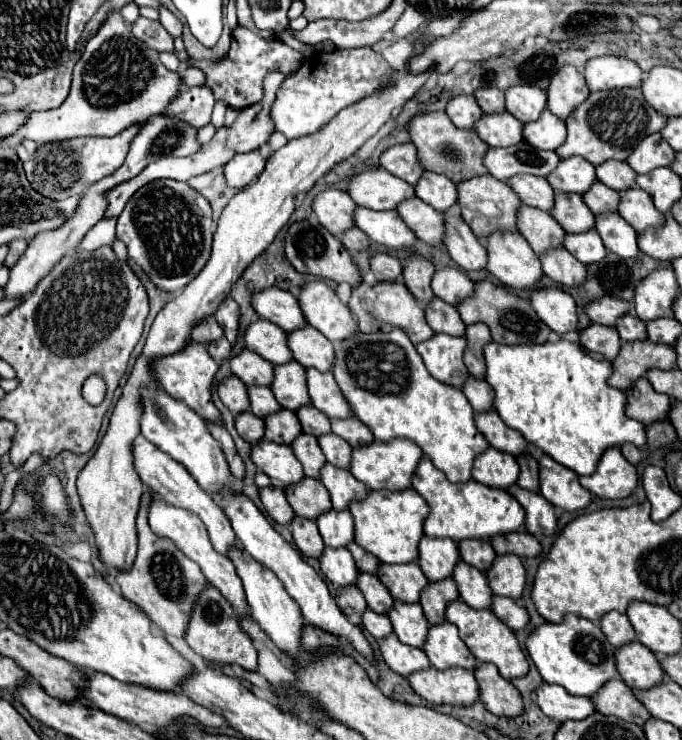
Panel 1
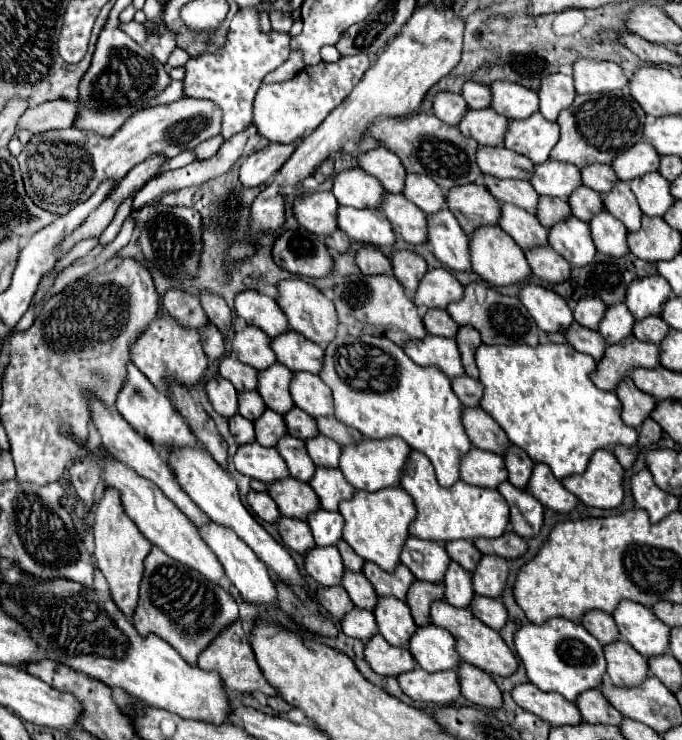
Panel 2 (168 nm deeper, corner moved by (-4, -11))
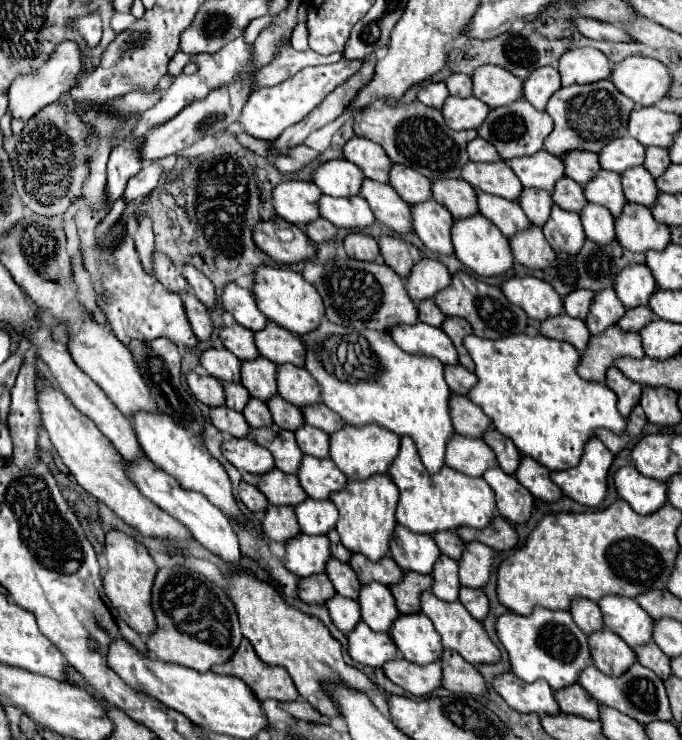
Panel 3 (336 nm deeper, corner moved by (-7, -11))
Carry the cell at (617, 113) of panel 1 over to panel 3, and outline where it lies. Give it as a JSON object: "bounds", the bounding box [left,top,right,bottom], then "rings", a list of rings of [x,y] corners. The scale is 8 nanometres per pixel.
{"bounds":[544,80,634,156],"rings":[[[610,80],[560,88],[546,104],[546,112],[554,120],[554,130],[546,136],[544,148],[554,156],[562,156],[568,150],[588,150],[598,154],[610,140],[626,136],[626,116],[630,114],[630,108],[634,108],[634,102],[622,96]]]}

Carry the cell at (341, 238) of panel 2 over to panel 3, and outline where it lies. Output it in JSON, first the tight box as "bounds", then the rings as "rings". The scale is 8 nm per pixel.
{"bounds":[304,218,336,244],"rings":[[[316,218],[314,222],[306,224],[304,232],[314,244],[322,244],[322,242],[328,242],[328,240],[336,238],[336,226],[330,224],[328,220],[322,220],[322,218]]]}

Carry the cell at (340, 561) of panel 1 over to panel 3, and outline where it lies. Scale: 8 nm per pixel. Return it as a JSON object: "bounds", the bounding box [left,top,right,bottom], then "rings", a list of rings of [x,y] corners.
{"bounds":[284,534,330,578],"rings":[[[298,534],[286,542],[284,566],[300,578],[324,572],[328,558],[330,558],[330,544],[326,536]]]}

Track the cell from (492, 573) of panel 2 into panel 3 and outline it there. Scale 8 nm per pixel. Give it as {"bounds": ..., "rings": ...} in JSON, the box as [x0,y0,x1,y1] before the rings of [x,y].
{"bounds":[458,542,494,588],"rings":[[[468,542],[458,560],[458,578],[462,586],[482,588],[490,578],[494,550],[482,542]]]}

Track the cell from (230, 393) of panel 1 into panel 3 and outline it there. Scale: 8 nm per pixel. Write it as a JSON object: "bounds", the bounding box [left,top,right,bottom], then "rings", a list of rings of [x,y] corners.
{"bounds":[186,370,222,408],"rings":[[[190,370],[186,374],[186,382],[190,386],[190,392],[206,406],[210,406],[210,408],[222,406],[222,384],[218,380],[214,380],[210,374],[198,374],[198,372]]]}

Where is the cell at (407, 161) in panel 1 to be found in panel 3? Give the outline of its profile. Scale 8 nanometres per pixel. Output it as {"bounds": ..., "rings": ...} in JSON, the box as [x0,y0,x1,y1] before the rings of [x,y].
{"bounds":[342,136,392,182],"rings":[[[352,136],[342,150],[344,150],[344,158],[354,162],[366,178],[376,182],[386,182],[386,172],[390,172],[392,162],[382,152],[382,148],[378,148],[378,144],[360,136]]]}

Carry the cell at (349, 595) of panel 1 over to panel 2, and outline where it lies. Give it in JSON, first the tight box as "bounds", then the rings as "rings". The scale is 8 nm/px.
{"bounds":[315,586,355,620],"rings":[[[335,586],[335,588],[321,588],[315,598],[321,602],[321,606],[325,606],[333,618],[337,620],[343,620],[345,614],[349,614],[355,604],[351,602],[349,594],[345,592],[343,586]]]}

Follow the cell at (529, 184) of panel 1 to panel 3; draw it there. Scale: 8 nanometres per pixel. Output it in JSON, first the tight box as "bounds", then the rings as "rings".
{"bounds":[462,160,522,200],"rings":[[[504,160],[500,162],[468,162],[462,166],[462,178],[474,188],[494,196],[502,196],[506,200],[516,200],[518,192],[522,192],[522,184],[518,176],[508,168]]]}

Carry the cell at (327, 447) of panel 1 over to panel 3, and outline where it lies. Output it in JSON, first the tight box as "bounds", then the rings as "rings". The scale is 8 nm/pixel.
{"bounds":[296,424,328,458],"rings":[[[302,424],[296,432],[296,442],[298,442],[298,448],[304,452],[304,454],[310,454],[310,456],[316,456],[316,458],[326,458],[328,456],[328,434],[314,428],[314,426],[308,426],[308,424]]]}

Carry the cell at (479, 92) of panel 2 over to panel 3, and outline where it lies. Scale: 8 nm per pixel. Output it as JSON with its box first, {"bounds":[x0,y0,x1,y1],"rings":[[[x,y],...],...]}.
{"bounds":[444,74,470,96],"rings":[[[450,74],[444,84],[452,96],[470,96],[470,76],[466,74]]]}

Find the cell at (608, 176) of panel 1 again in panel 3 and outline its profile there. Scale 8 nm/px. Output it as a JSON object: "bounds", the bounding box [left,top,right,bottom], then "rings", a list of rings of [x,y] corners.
{"bounds":[560,150,600,184],"rings":[[[570,150],[560,156],[560,160],[564,164],[564,176],[576,180],[578,184],[586,184],[586,180],[592,180],[594,174],[600,170],[598,156],[594,152]]]}

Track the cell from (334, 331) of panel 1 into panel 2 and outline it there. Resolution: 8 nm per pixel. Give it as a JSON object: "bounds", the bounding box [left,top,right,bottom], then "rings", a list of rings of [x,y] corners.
{"bounds":[277,280,339,346],"rings":[[[283,280],[279,282],[279,298],[277,298],[277,304],[281,306],[281,310],[285,312],[287,320],[289,320],[289,326],[303,334],[305,338],[317,342],[319,346],[327,346],[331,340],[335,340],[337,336],[337,328],[339,328],[339,316],[335,312],[335,306],[333,302],[323,296],[323,292],[319,288],[315,288],[313,284],[307,284],[303,280]]]}

